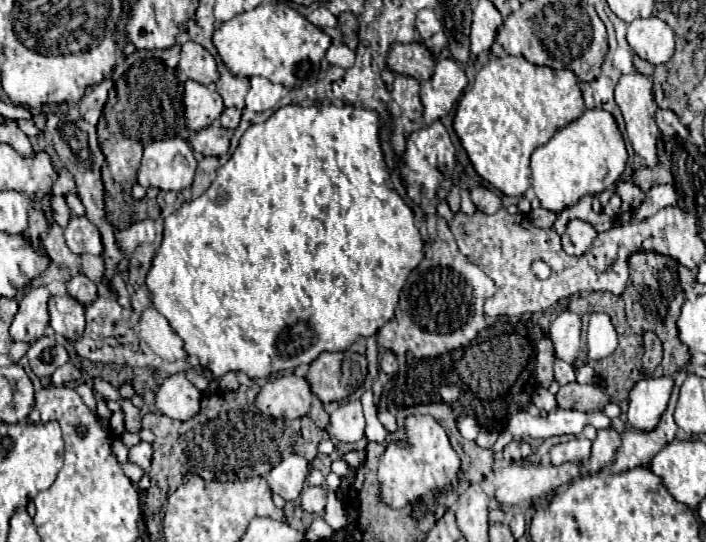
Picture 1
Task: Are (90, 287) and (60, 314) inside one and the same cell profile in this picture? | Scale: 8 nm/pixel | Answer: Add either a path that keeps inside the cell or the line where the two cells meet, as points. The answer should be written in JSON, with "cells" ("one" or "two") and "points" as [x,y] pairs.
{"cells":"two","points":[[66,283],[67,292],[69,292],[69,294],[73,298],[75,298],[75,300],[77,300],[77,302],[84,304],[86,307]]}

